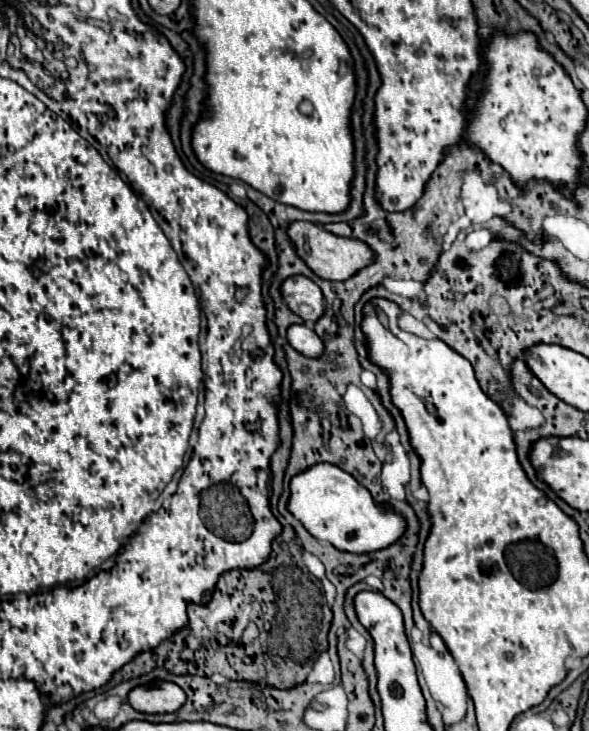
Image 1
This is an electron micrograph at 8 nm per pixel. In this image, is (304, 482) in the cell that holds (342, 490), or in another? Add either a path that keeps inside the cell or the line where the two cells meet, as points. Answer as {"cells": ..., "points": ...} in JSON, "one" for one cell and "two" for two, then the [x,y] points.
{"cells":"one","points":[[323,483]]}

